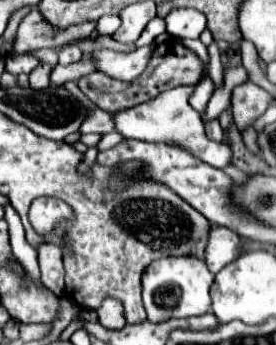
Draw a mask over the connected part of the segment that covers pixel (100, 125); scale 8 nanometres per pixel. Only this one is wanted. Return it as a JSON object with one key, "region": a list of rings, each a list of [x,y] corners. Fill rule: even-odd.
{"region":[[[94,110],[92,118],[88,118],[88,122],[84,122],[80,126],[80,134],[108,134],[108,132],[114,132],[112,130],[112,118],[108,118],[108,112],[104,110]]]}

